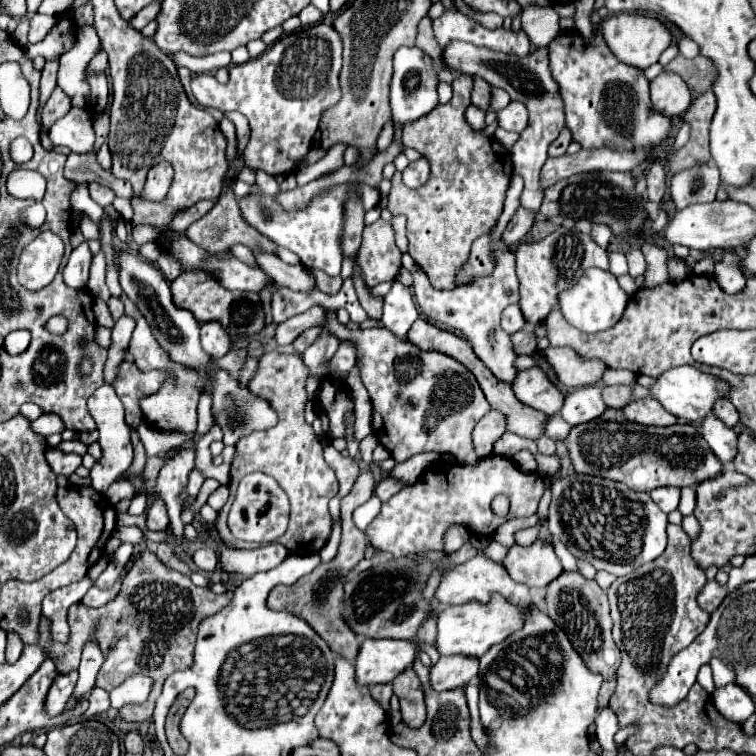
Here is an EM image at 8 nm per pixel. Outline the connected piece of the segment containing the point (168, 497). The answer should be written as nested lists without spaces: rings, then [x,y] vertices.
[[[194,447],[182,449],[176,457],[168,459],[156,477],[156,487],[152,491],[154,497],[164,499],[168,507],[170,527],[176,537],[184,535],[184,523],[180,521],[180,511],[188,497],[186,483],[188,483],[188,473],[194,469],[194,461],[196,461]]]

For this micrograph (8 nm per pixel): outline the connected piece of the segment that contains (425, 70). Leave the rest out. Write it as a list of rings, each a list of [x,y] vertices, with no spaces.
[[[400,47],[394,55],[394,75],[390,83],[390,107],[396,125],[404,125],[408,121],[414,121],[430,113],[438,105],[436,85],[438,85],[438,75],[434,71],[432,59],[418,47]]]

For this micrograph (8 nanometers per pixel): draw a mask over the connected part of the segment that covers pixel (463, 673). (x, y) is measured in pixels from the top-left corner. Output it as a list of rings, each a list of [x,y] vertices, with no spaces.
[[[440,657],[430,667],[430,685],[434,691],[448,691],[468,685],[476,675],[478,659],[468,661],[468,657]]]

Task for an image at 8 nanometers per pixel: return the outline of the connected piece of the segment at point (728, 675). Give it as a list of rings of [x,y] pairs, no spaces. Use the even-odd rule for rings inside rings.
[[[712,659],[710,661],[710,667],[714,671],[714,683],[716,683],[716,687],[722,687],[722,685],[728,685],[728,683],[734,683],[736,681],[734,669],[730,669],[728,665],[724,665],[722,661]]]

